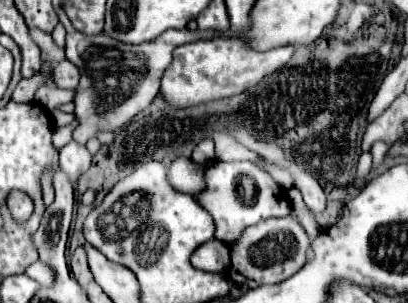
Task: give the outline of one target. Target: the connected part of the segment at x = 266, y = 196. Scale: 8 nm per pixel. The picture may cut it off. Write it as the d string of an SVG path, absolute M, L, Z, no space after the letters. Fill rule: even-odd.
M217 160L205 170L205 188L195 194L195 200L213 216L215 220L215 238L227 246L235 244L241 234L243 234L243 224L245 228L267 220L267 218L281 218L291 214L291 204L287 196L281 196L281 188L275 184L275 180L255 166L253 162L223 162ZM243 196L243 208L241 204Z

